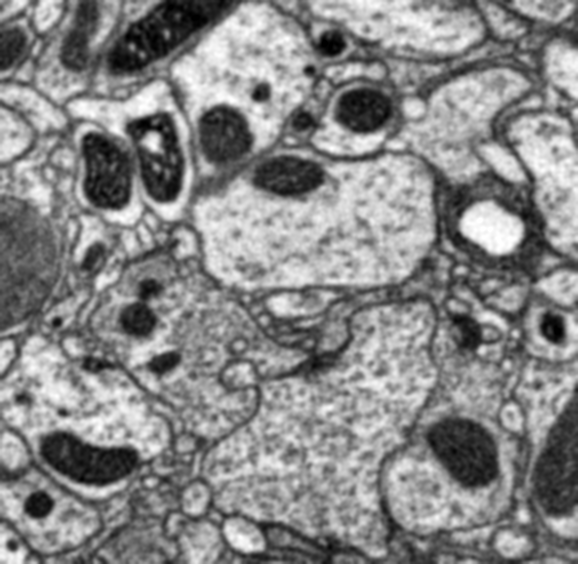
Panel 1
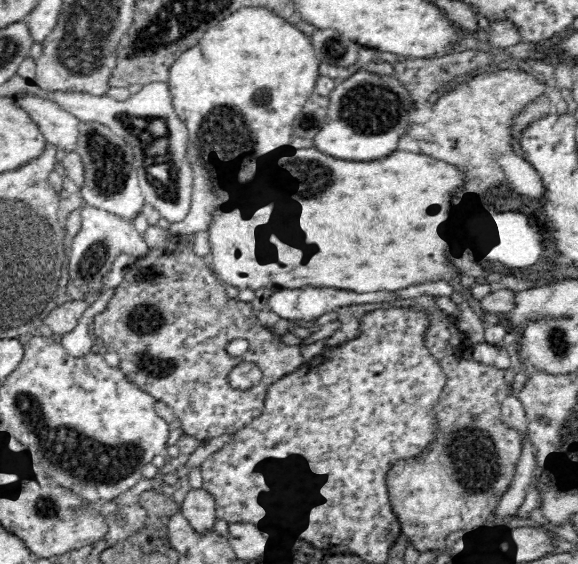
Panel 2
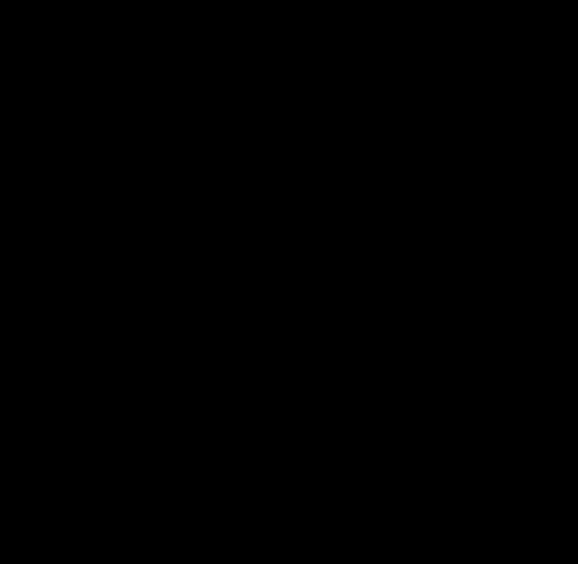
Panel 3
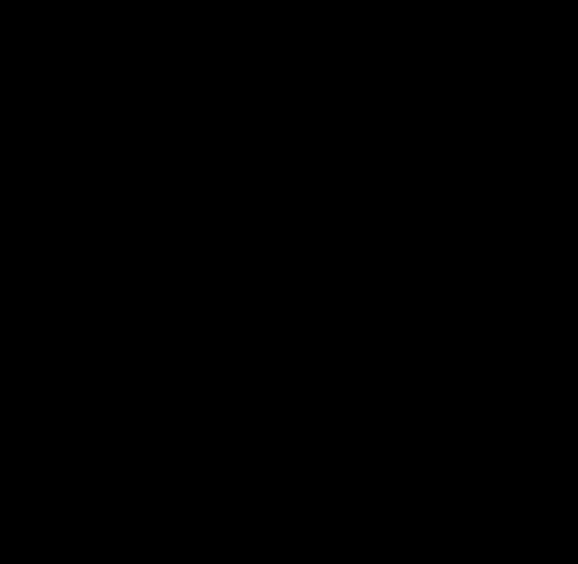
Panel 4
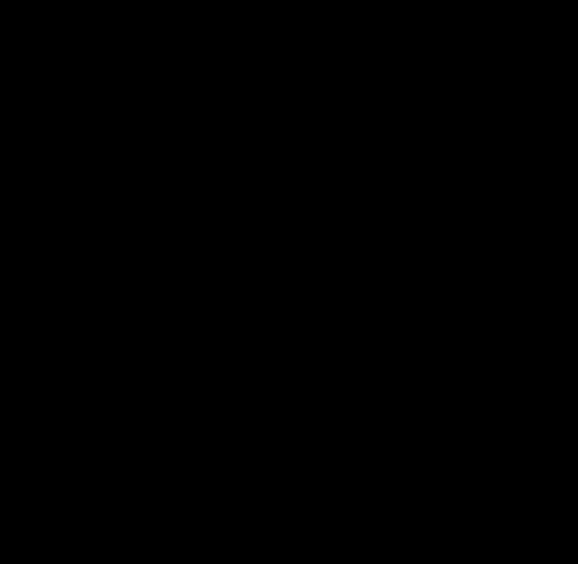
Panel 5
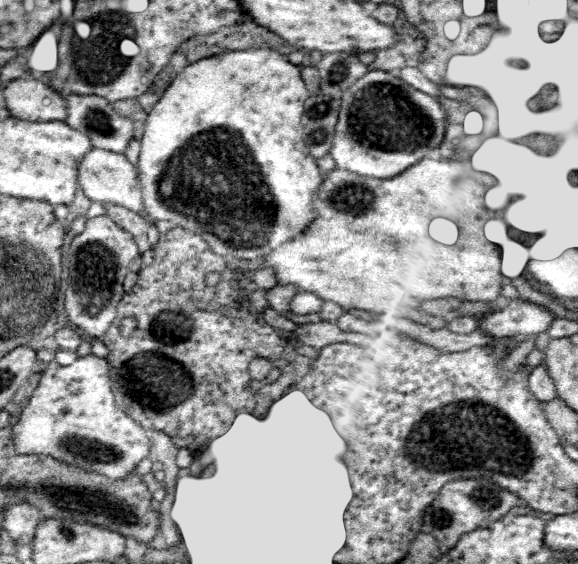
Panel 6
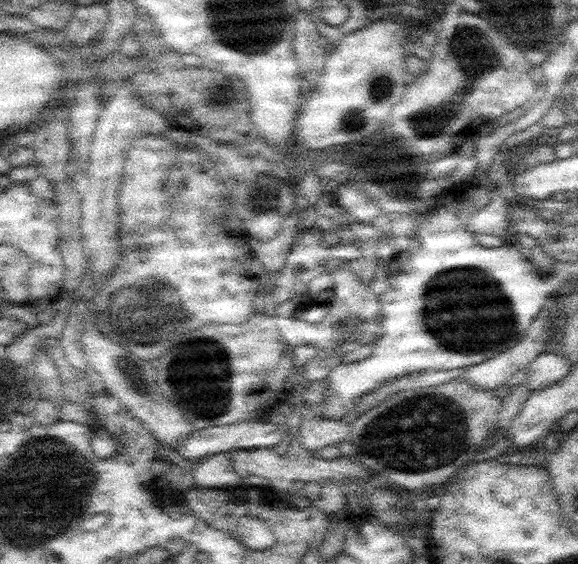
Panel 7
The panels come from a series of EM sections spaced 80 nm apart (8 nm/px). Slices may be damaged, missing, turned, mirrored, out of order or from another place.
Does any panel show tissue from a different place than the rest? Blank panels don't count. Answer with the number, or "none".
7

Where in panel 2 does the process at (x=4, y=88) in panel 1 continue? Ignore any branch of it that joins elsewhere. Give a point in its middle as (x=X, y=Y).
(x=61, y=128)

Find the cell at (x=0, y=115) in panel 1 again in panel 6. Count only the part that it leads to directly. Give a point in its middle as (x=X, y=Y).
(x=32, y=161)

